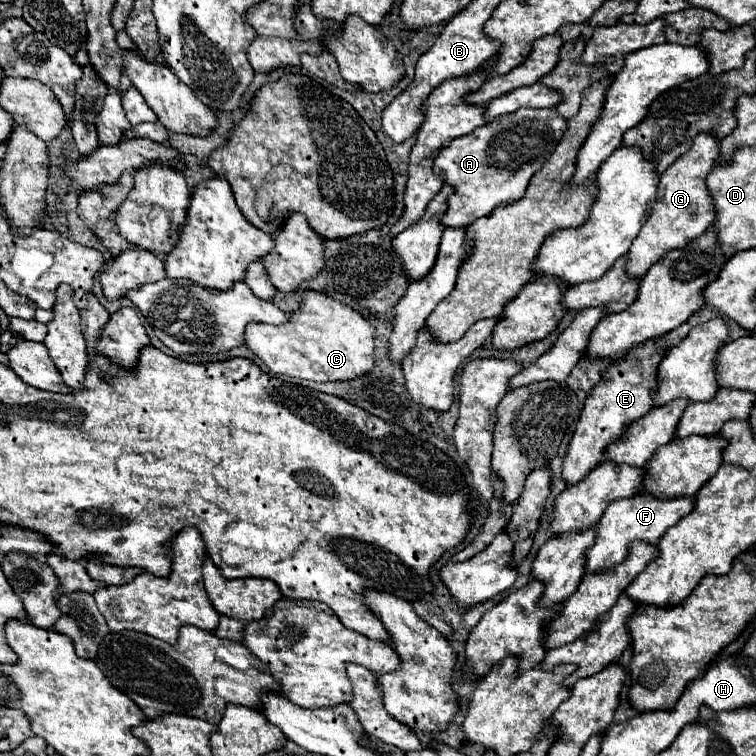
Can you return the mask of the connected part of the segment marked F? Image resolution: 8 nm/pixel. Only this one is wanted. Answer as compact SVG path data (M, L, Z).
M636 494L634 498L624 498L624 500L614 500L606 512L602 514L598 522L598 536L592 548L586 552L586 572L600 572L606 568L612 568L614 564L620 564L628 556L628 546L632 540L644 540L648 544L658 544L662 534L674 526L682 516L690 514L694 508L694 498L670 498L670 500L660 500L658 496L646 496L646 494Z

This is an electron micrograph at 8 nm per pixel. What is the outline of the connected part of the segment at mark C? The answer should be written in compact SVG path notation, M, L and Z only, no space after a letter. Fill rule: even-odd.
M306 292L302 308L284 326L248 324L246 346L274 372L314 382L356 380L374 370L374 326L350 306L320 292Z

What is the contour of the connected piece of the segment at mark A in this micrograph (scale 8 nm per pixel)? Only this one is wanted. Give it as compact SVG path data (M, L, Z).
M520 108L518 112L498 116L482 128L452 140L434 160L434 172L442 174L446 184L456 188L456 194L448 198L448 212L442 224L446 228L468 226L488 216L494 208L520 200L534 172L538 172L554 152L566 126L568 122L556 108Z

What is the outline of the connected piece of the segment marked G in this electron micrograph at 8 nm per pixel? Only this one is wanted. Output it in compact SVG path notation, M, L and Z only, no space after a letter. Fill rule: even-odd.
M700 132L694 138L694 144L690 152L682 154L666 172L662 172L660 188L658 188L658 200L654 204L654 210L646 224L642 226L638 238L634 238L634 244L628 252L628 276L630 278L642 278L644 272L658 262L668 250L684 248L690 238L700 236L706 232L706 228L714 222L714 202L706 188L706 176L714 168L714 162L720 156L720 144L714 134Z

